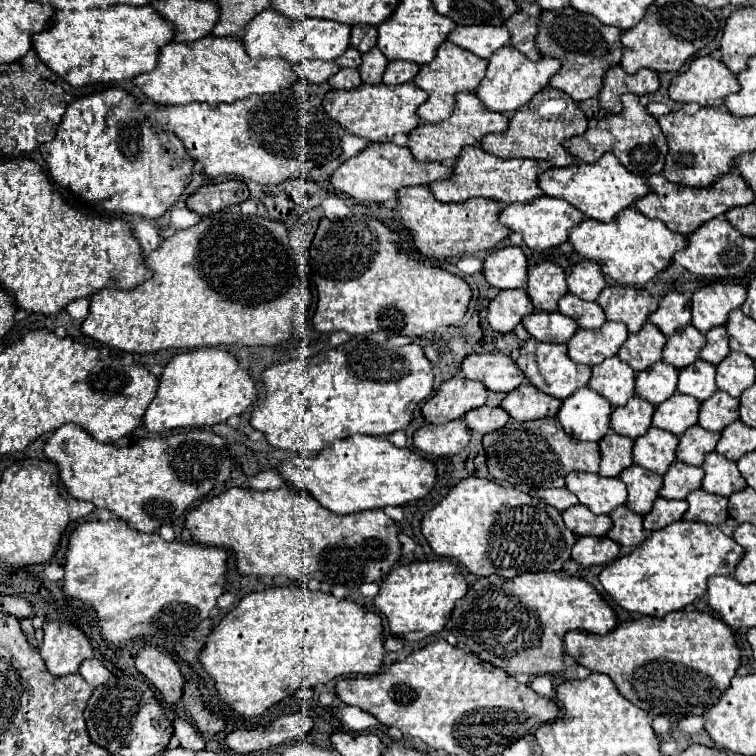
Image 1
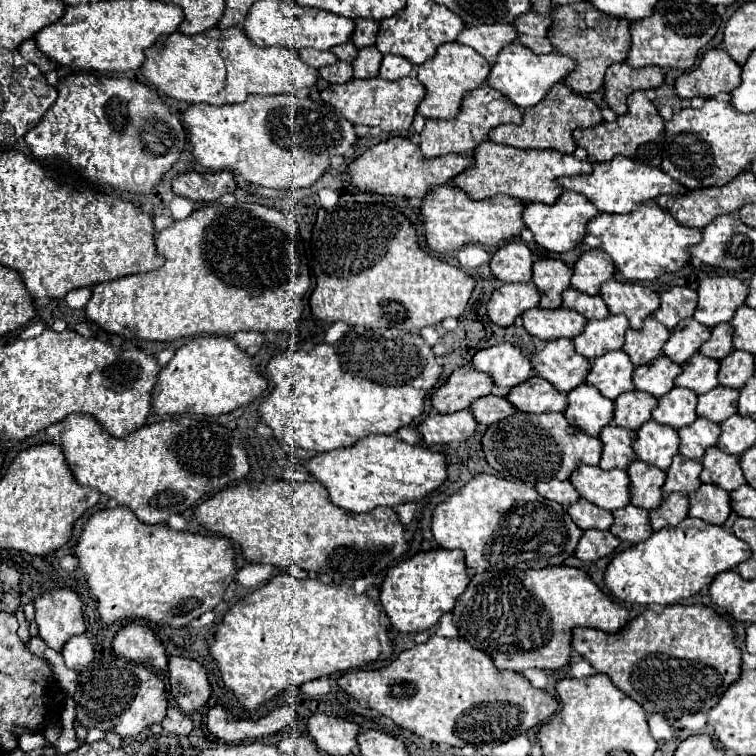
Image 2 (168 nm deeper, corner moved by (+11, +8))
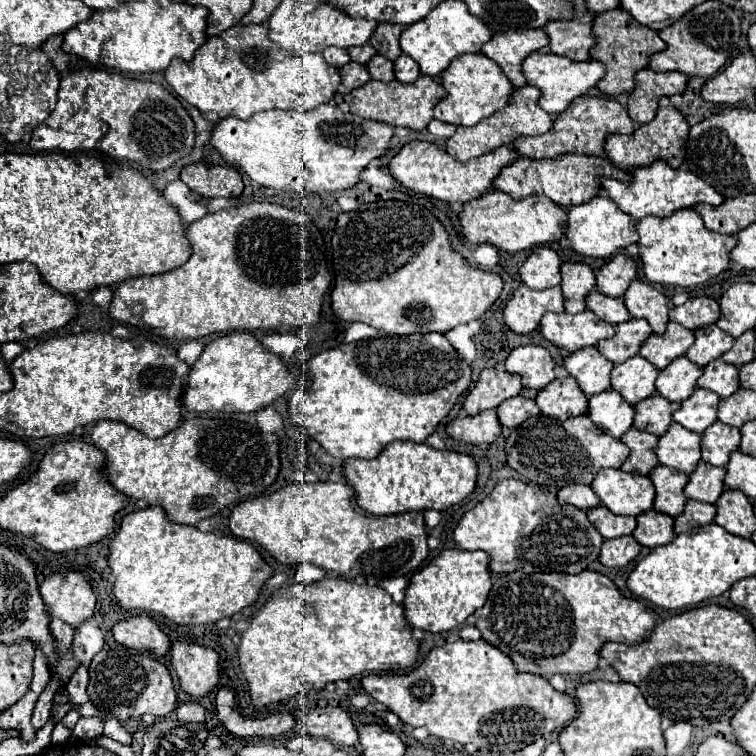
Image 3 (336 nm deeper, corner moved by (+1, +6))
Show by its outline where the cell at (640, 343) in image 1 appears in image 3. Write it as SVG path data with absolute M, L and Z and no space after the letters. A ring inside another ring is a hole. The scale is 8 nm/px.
M669 322L665 334L651 334L647 342L643 342L641 356L649 360L651 364L655 364L659 370L663 370L675 358L683 356L691 348L693 342L695 342L695 336L689 328Z

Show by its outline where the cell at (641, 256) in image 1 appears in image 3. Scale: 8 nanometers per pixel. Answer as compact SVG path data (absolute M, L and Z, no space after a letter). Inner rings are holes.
M685 208L675 212L671 218L647 216L637 222L639 234L639 258L643 272L651 284L669 286L697 286L709 278L729 270L729 254L735 248L735 236L717 234L705 228L703 218L693 210Z

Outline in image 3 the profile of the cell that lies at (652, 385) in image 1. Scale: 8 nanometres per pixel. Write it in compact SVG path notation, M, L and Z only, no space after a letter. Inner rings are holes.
M681 356L665 370L659 372L657 392L671 402L683 402L695 392L697 380L701 374L703 374L703 368L699 368L687 356Z

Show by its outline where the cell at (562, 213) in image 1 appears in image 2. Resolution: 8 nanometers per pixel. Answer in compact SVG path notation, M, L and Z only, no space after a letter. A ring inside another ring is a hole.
M565 190L553 204L525 204L521 218L525 222L525 228L533 232L533 238L539 246L549 252L567 252L579 244L579 240L585 236L587 220L597 214L599 210L583 194Z

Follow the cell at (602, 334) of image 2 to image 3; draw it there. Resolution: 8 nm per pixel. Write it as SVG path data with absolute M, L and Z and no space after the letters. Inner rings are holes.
M635 318L629 320L629 322L623 322L615 328L617 328L617 332L615 332L613 338L601 340L597 344L599 352L615 364L621 364L623 360L629 360L631 356L637 356L641 344L653 332L651 326L647 324L647 320L635 320Z

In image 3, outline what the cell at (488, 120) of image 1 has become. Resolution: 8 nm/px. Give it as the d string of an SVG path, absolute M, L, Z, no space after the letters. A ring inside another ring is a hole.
M535 86L517 88L513 92L513 96L511 96L511 102L503 110L495 112L493 116L481 120L475 126L459 126L457 134L447 140L447 146L445 146L447 154L451 154L459 162L467 162L471 158L493 152L499 146L511 144L513 140L517 140L521 136L539 136L539 134L549 132L553 128L555 120L553 120L553 116L549 112L539 108L539 96L541 96L541 92Z

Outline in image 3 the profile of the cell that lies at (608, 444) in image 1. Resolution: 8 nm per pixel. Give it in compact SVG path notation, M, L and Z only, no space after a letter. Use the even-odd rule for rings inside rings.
M631 428L631 430L627 430L627 434L621 440L631 450L631 454L629 454L627 462L621 466L621 470L635 472L635 474L649 474L659 464L657 454L655 454L659 438L655 434Z

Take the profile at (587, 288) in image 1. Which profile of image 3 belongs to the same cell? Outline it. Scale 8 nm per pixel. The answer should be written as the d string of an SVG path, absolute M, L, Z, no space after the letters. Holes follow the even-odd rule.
M613 256L597 274L597 290L607 296L623 296L629 284L637 278L637 262L631 256Z

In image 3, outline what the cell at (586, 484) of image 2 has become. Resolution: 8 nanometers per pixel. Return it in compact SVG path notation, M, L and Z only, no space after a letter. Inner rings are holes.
M605 468L597 474L591 488L613 514L639 516L653 508L655 486L651 478L643 474Z

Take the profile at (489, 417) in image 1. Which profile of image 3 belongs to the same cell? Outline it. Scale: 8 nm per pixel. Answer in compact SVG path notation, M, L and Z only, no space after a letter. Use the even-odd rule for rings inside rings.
M515 396L515 398L505 400L505 402L497 408L497 412L499 412L499 422L501 422L505 428L517 428L517 426L523 424L525 420L541 414L541 410L539 410L539 406L535 404L535 400L529 400L529 398L525 398L525 396Z

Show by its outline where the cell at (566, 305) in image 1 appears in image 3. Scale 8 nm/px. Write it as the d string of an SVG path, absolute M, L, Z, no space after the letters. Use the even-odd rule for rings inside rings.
M593 290L587 296L587 308L593 310L601 320L605 320L613 326L631 320L631 314L627 312L627 306L623 304L623 298L611 298L611 296L605 296L597 290Z

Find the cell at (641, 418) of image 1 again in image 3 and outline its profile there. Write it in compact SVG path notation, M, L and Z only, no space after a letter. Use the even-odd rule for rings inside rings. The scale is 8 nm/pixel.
M653 394L645 400L641 400L635 406L635 428L651 432L655 436L663 436L673 422L673 412L679 408L679 404L669 402L661 394Z

